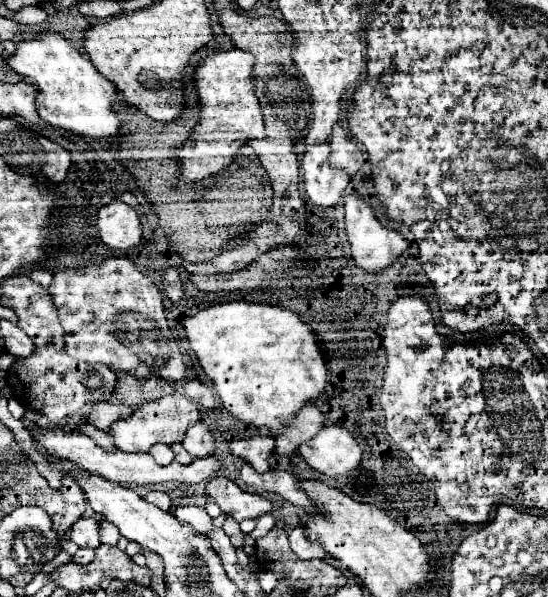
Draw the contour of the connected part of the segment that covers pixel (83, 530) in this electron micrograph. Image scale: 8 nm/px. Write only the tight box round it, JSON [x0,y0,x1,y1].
[71,517,99,547]

